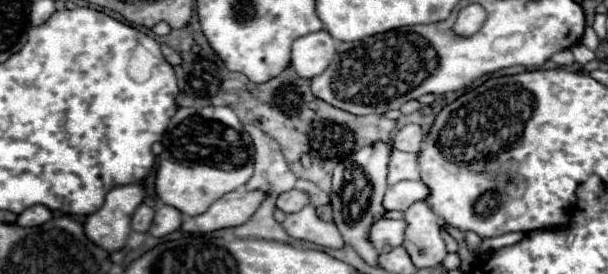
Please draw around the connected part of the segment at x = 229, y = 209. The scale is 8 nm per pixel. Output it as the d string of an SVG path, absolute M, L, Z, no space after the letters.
M245 188L229 192L221 196L217 202L213 202L207 212L193 218L183 218L181 230L207 234L221 228L241 226L259 208L263 196L263 192L247 192Z

